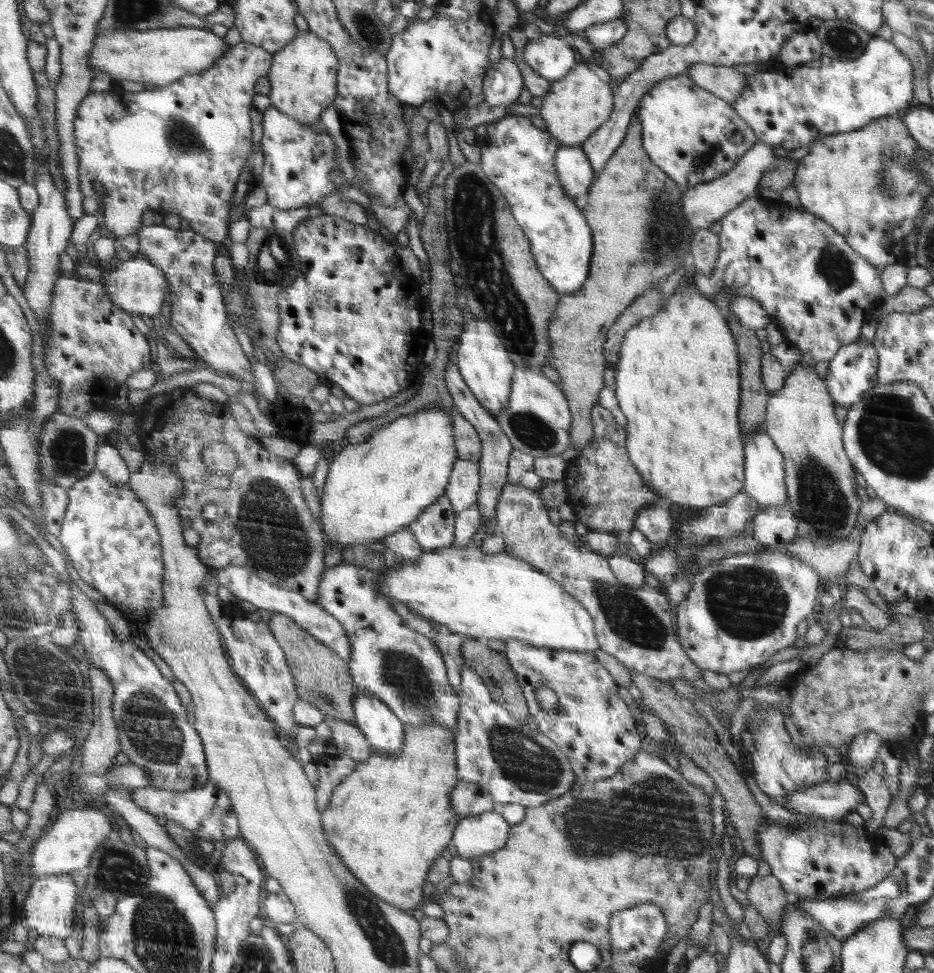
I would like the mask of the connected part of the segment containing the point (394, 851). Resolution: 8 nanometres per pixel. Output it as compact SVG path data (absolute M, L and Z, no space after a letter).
M430 722L428 726L424 724L420 728L405 726L405 734L404 748L396 756L382 756L372 747L370 758L366 762L362 762L362 764L357 764L356 769L346 776L341 784L336 786L329 805L321 811L323 827L326 828L326 832L334 832L334 836L330 836L330 842L334 842L334 848L338 850L338 854L342 854L342 858L346 858L346 866L350 866L350 870L354 870L354 874L358 874L358 878L362 878L362 882L366 882L366 886L376 896L402 910L416 908L416 904L422 902L422 898L424 898L422 896L422 882L426 880L428 869L434 864L434 860L440 856L440 850L444 850L448 846L448 842L450 842L450 838L454 834L454 828L457 828L456 822L458 822L458 818L456 818L455 810L451 805L450 793L459 782L455 750L456 742L452 742L452 734L450 734L448 728L442 728L440 724Z

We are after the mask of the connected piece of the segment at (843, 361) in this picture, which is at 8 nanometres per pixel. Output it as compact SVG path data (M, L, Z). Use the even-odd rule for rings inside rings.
M859 338L856 342L846 345L837 350L833 360L829 361L828 373L826 374L826 385L829 388L829 394L833 395L834 402L845 408L861 400L862 395L878 384L877 371L879 367L879 358L877 352L870 340Z

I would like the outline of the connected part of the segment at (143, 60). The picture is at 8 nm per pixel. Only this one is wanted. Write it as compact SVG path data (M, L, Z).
M180 27L158 30L109 30L96 38L91 65L110 74L113 81L149 82L159 87L172 84L190 74L198 74L223 60L231 49L224 38L210 29Z

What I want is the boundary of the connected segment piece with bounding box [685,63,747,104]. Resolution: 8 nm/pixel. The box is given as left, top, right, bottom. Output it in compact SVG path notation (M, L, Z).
M694 63L685 73L698 86L713 92L730 104L739 97L747 85L745 75L729 66Z

